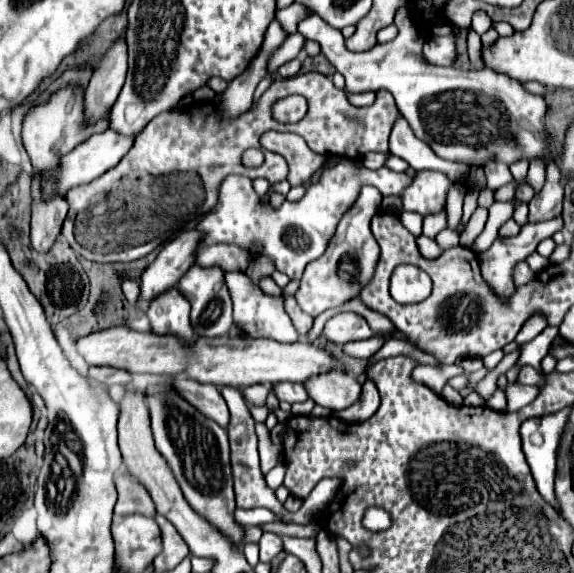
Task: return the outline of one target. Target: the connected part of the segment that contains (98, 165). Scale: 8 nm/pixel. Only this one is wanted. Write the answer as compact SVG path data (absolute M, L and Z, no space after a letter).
M105 130L101 134L91 136L89 140L81 142L71 154L67 154L67 156L61 158L59 170L53 172L49 176L49 180L45 180L45 196L49 198L55 192L63 194L63 192L67 192L73 186L87 184L87 182L99 178L103 172L107 172L109 168L113 168L113 166L119 164L119 160L129 152L129 148L133 146L133 142L135 142L135 136L119 136L117 132L111 132L111 130Z

